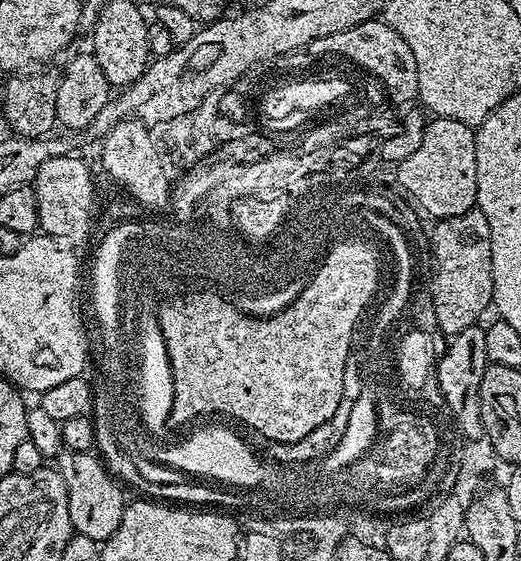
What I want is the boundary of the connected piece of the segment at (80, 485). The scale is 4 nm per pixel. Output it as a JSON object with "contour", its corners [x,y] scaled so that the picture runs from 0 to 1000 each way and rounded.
{"contour":[[[119,804],[107,815],[106,832],[121,859],[129,859],[129,902],[136,902],[136,938],[142,950],[188,966],[209,963],[213,952],[228,945],[228,930],[236,930],[244,886],[232,879],[234,865],[179,806]]]}

